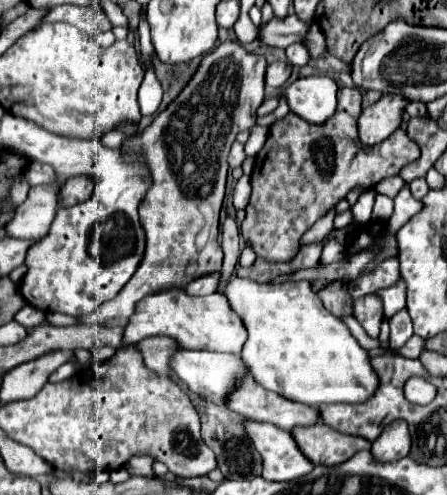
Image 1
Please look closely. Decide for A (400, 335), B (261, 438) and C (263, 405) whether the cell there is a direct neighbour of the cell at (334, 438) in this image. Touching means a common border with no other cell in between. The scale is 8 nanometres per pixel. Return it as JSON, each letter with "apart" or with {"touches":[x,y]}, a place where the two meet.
{"A":"apart","B":{"touches":[300,449]},"C":{"touches":[305,426]}}

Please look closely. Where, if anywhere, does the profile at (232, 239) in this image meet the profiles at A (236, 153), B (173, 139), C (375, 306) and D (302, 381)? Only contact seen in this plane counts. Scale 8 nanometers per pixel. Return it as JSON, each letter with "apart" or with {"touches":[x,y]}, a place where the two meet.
{"A":"apart","B":{"touches":[223,256]},"C":"apart","D":{"touches":[227,282]}}

